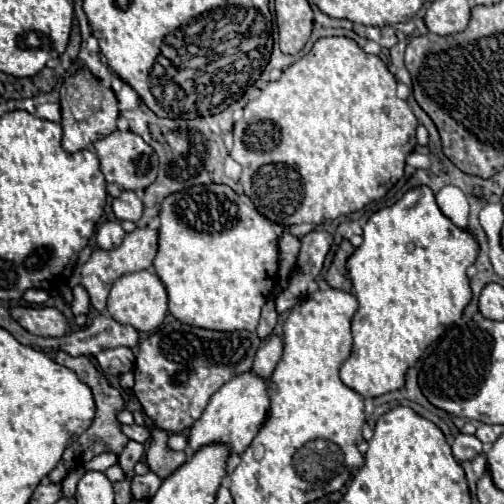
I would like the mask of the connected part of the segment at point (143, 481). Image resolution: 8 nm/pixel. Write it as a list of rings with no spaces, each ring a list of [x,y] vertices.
[[[154,472],[132,478],[132,496],[140,498],[140,492],[156,492],[160,488],[160,478]]]

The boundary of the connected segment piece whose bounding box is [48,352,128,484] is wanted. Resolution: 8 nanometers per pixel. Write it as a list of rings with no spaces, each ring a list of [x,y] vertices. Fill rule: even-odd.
[[[58,352],[56,362],[62,364],[62,366],[66,366],[66,368],[70,368],[70,370],[74,370],[74,374],[78,376],[78,380],[84,382],[86,386],[90,386],[90,390],[92,390],[92,394],[94,394],[94,400],[96,400],[96,418],[94,418],[92,426],[90,426],[72,446],[68,446],[64,458],[62,458],[62,460],[58,462],[58,466],[48,474],[54,484],[60,484],[60,482],[64,480],[64,476],[66,476],[74,466],[80,466],[80,464],[92,460],[94,456],[98,456],[98,454],[102,454],[102,452],[120,454],[120,452],[124,450],[128,438],[120,432],[120,424],[118,424],[118,420],[116,420],[116,414],[126,406],[126,400],[122,398],[120,390],[116,390],[116,388],[112,388],[112,386],[108,384],[106,376],[96,368],[96,364],[94,364],[90,358],[86,358],[86,356],[76,356],[76,358],[74,358],[74,356],[68,356],[66,352]]]

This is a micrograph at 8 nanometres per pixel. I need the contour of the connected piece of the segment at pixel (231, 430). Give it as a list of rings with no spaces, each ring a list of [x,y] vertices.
[[[252,370],[238,374],[210,398],[202,418],[190,428],[188,446],[198,450],[204,444],[224,442],[232,446],[232,456],[238,456],[242,454],[242,450],[246,450],[246,446],[250,446],[250,442],[262,428],[268,408],[270,394],[266,394],[266,378],[258,378],[258,374],[254,374]]]

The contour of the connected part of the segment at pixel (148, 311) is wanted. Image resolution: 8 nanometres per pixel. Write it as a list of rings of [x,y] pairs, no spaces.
[[[154,270],[132,272],[132,274],[126,274],[114,282],[110,296],[108,296],[108,308],[106,310],[120,324],[130,324],[138,332],[154,332],[166,316],[168,294],[166,294],[162,280],[158,278],[158,274]]]

